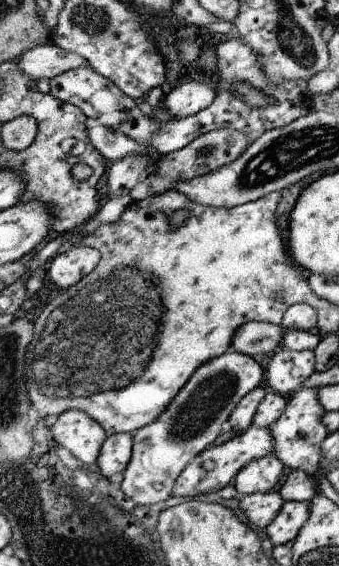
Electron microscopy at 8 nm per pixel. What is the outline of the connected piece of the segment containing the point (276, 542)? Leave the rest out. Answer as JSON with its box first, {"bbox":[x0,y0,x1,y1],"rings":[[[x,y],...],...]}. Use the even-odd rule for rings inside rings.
{"bbox":[265,501,308,547],"rings":[[[286,501],[276,519],[265,527],[266,535],[274,547],[287,544],[297,537],[297,534],[301,531],[301,527],[305,525],[308,519],[308,502]]]}

